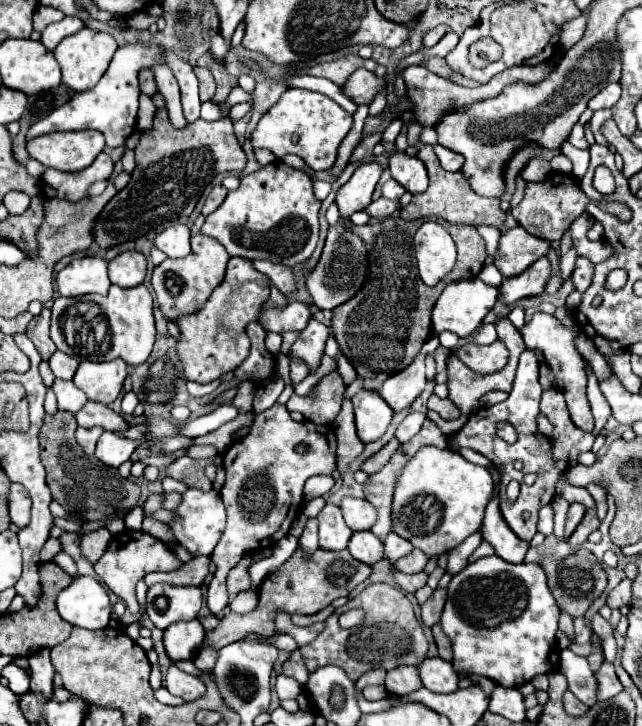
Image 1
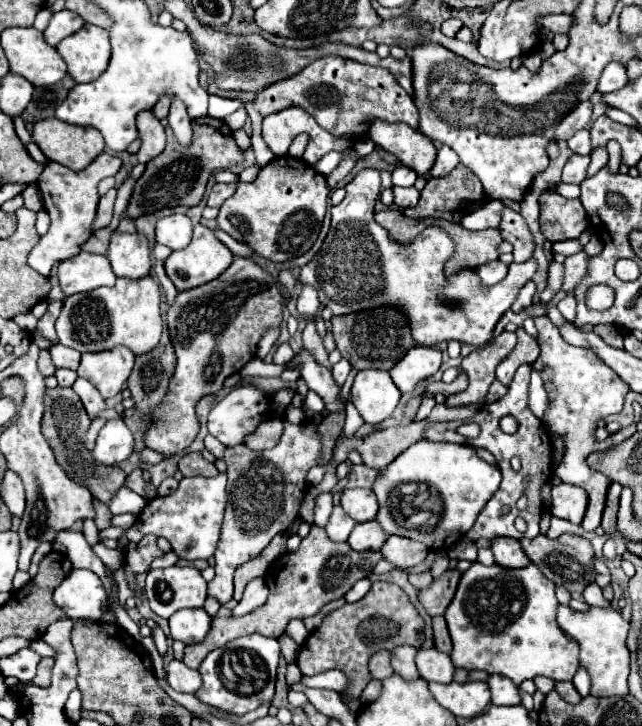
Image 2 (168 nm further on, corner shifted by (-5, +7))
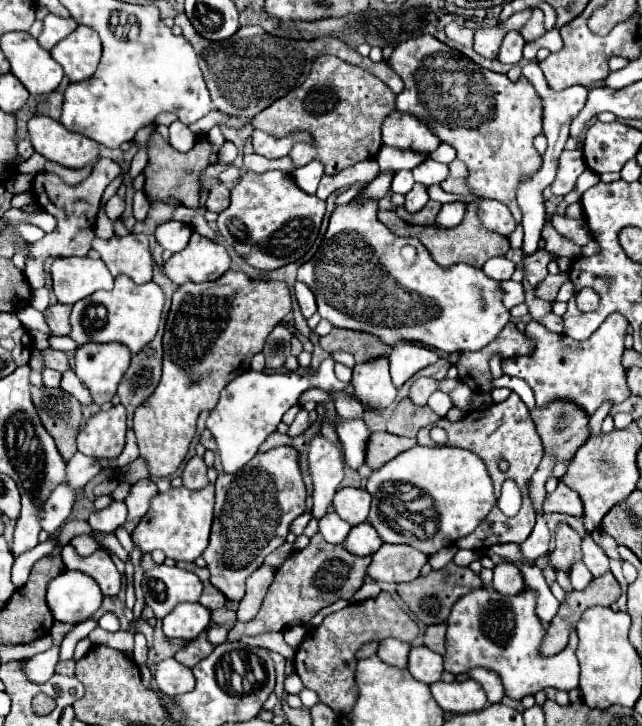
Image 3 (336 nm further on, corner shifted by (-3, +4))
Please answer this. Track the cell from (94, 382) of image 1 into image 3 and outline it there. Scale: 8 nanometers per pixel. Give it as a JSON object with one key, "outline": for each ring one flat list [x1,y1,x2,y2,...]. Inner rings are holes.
{"outline":[[89,342,75,350,75,374,89,388,93,402,101,406,115,396,129,360,131,352,125,344]]}

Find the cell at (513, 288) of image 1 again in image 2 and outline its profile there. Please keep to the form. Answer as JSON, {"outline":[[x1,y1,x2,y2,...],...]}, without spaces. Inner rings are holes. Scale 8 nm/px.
{"outline":[[363,169,355,175,351,183,347,183,347,195,345,199,331,209,333,221,331,229,327,233,327,239,319,253,301,267,301,277,299,281,303,285,317,287,319,291,319,301,323,307,329,307,333,315,347,315,363,309,371,309,375,305,393,305,393,307,403,307,407,311,407,317,411,319,411,333,413,339,417,339,419,345,435,345,441,341,457,339,461,343,469,345,483,345,491,339,493,327,499,321,499,317,511,307,511,303,517,299,521,287,533,279,537,273,537,261,531,257,527,263,511,263,507,277,493,285,491,291,481,291,481,283,477,279,474,269,459,271,453,277,443,275,443,263,452,256,455,246,452,239,447,235,445,229,441,227,425,227,425,231,411,241,411,245,397,245,393,239,387,235,383,227,379,227,373,219,373,207,381,191,381,177,377,169]]}

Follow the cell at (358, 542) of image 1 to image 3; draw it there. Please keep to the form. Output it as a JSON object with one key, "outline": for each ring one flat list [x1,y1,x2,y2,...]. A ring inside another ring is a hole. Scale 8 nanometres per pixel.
{"outline":[[369,522,353,526,349,536,343,542,345,550,349,550,355,556,371,556,379,550,381,544,383,542,381,542,381,538,377,538,377,530,373,530,373,526,369,526]]}

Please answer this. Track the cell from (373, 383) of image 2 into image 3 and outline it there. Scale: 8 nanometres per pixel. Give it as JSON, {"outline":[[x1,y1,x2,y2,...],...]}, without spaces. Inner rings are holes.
{"outline":[[385,356,371,362,361,362,353,366,353,388,355,394,371,410,381,410,395,400,397,388,389,376,389,362]]}

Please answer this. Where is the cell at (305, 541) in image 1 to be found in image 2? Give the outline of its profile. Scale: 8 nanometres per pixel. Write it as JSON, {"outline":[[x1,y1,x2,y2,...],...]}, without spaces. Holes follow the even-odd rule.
{"outline":[[331,493,319,495,319,497,317,497,317,503,315,503,315,525,317,525,317,527,325,527,325,525,327,525,329,515,331,515,331,509,333,509]]}

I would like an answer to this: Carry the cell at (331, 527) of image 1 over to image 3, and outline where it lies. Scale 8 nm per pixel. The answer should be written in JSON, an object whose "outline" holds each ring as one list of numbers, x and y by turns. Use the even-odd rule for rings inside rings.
{"outline":[[327,512,321,520,319,520,319,532,323,534,323,538,331,544,341,544,347,534,349,534,351,526,345,524,335,512]]}

